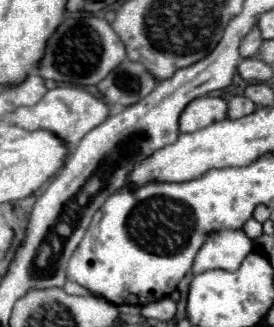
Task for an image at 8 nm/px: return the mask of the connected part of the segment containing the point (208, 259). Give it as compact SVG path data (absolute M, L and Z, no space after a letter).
M212 230L196 254L192 272L200 274L212 268L236 270L252 248L252 240L242 230Z

